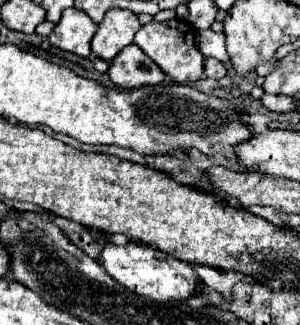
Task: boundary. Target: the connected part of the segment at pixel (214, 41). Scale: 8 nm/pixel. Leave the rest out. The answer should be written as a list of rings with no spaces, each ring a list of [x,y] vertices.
[[[205,29],[205,31],[197,31],[197,43],[199,43],[199,49],[205,57],[215,57],[223,63],[229,61],[229,53],[225,48],[225,35],[223,32],[211,31],[211,29]]]

